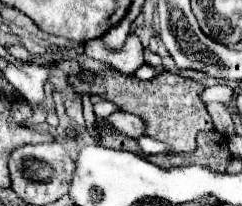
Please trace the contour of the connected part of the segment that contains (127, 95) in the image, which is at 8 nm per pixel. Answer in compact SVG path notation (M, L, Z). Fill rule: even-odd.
M85 72L79 78L69 76L69 82L79 94L89 92L93 96L103 96L105 100L115 102L121 110L143 118L147 126L145 134L167 142L175 152L181 152L181 138L195 138L197 132L201 130L213 130L211 116L207 114L205 104L199 100L199 92L203 90L203 86L179 74L163 72L153 80L141 82L135 76L125 76L119 72L107 72L107 74Z

